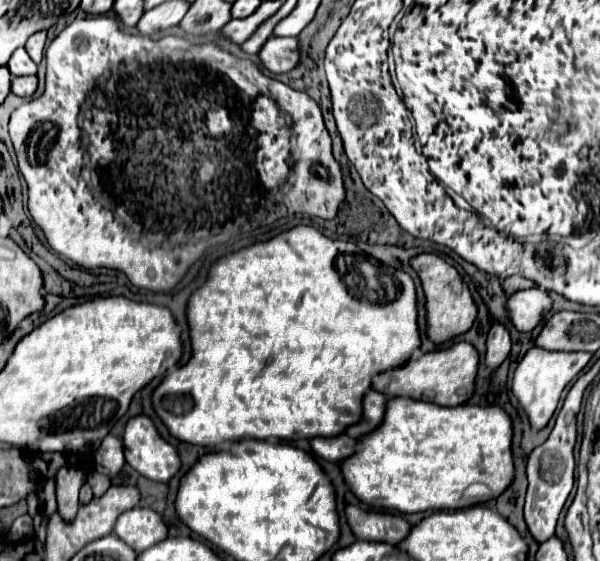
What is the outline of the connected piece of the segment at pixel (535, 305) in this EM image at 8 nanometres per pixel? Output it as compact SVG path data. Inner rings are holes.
M532 287L514 291L504 303L506 321L518 331L532 331L544 319L544 313L550 309L550 305L550 297L542 289Z

